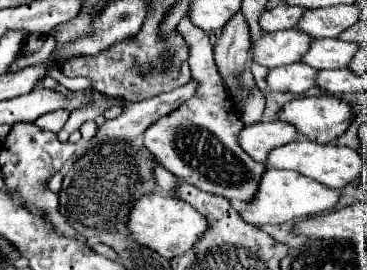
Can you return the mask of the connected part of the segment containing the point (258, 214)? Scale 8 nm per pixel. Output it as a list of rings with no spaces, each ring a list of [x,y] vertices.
[[[267,169],[261,175],[261,183],[257,187],[257,195],[245,203],[245,207],[239,211],[239,215],[251,223],[251,225],[263,225],[263,223],[287,223],[299,217],[319,215],[329,209],[339,199],[339,191],[321,187],[321,183],[299,175],[297,171],[279,171],[279,169]]]

